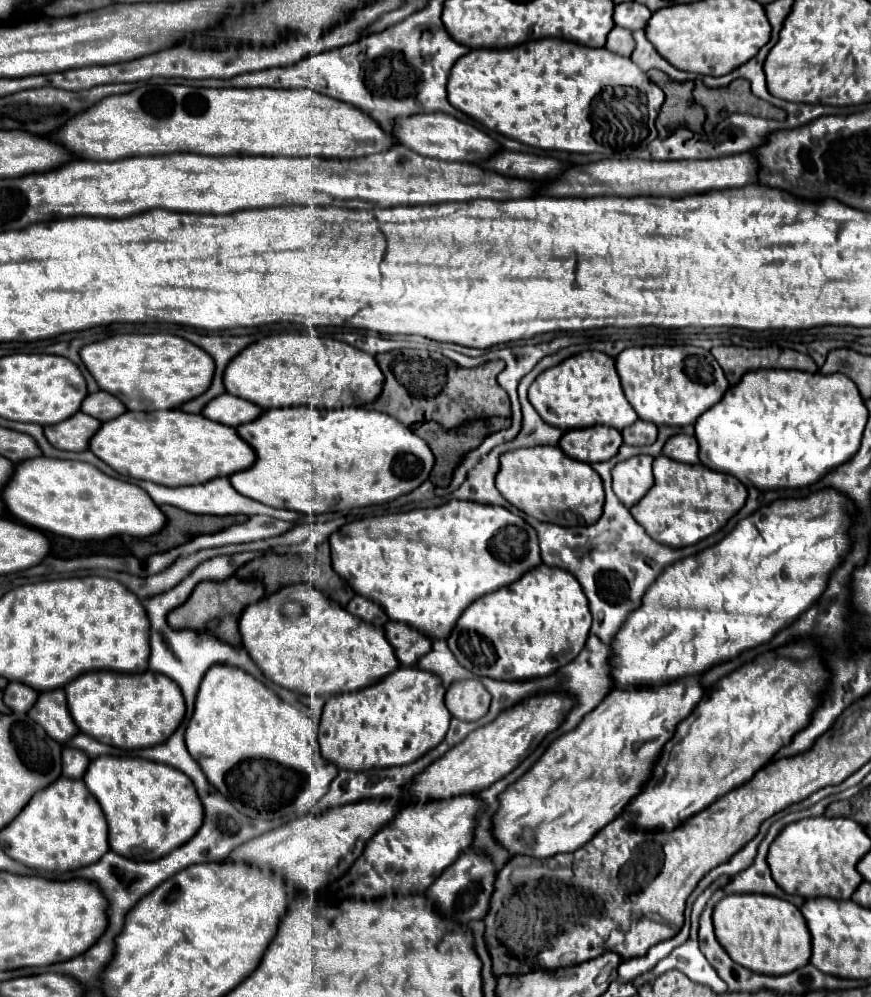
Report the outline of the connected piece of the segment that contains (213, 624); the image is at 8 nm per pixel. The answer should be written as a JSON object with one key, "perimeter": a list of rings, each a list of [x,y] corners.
{"perimeter":[[[231,576],[227,580],[221,580],[221,582],[205,580],[205,582],[199,582],[195,586],[195,590],[187,598],[187,602],[183,602],[181,606],[177,606],[175,610],[169,612],[167,620],[175,630],[193,628],[193,630],[213,634],[231,646],[241,646],[239,616],[241,616],[245,606],[259,602],[263,596],[265,596],[265,586],[259,580],[239,580],[237,576]]]}

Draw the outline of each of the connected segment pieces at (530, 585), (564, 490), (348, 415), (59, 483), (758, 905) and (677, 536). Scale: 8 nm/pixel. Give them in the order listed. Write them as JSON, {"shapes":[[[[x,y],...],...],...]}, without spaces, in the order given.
{"shapes":[[[[539,564],[523,578],[475,600],[447,638],[457,662],[475,676],[531,680],[549,676],[583,650],[591,628],[587,598],[573,574]]],[[[559,446],[517,448],[501,454],[497,472],[497,490],[505,500],[537,520],[559,524],[595,524],[603,512],[603,482],[601,476],[587,464],[569,458]]],[[[309,406],[269,408],[261,418],[257,418],[257,422],[237,426],[237,434],[255,450],[257,460],[249,470],[229,476],[233,488],[261,504],[307,514],[391,502],[421,486],[429,478],[435,462],[425,440],[397,422],[397,418],[363,406],[341,410],[317,410]]],[[[39,456],[15,464],[13,482],[1,490],[1,500],[21,522],[39,530],[69,534],[75,540],[103,540],[117,534],[145,538],[165,526],[163,512],[145,490],[131,482],[111,478],[93,464],[75,460]]],[[[729,894],[713,910],[719,944],[729,958],[759,974],[787,974],[809,962],[811,936],[805,918],[791,902],[769,894]]],[[[657,456],[653,462],[653,476],[655,484],[649,488],[645,498],[631,508],[631,514],[653,540],[673,548],[697,544],[699,540],[719,532],[747,500],[745,484],[737,482],[733,474],[721,474],[701,464],[693,466],[667,456]]]]}

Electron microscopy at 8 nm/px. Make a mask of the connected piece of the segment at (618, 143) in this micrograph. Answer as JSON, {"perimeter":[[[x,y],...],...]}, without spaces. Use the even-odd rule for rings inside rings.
{"perimeter":[[[545,38],[503,50],[469,50],[453,64],[447,98],[475,122],[521,144],[581,154],[607,150],[607,156],[621,158],[625,154],[623,146],[633,152],[645,150],[645,146],[657,138],[655,118],[665,94],[631,58],[613,54],[607,48],[589,48],[577,42]]]}

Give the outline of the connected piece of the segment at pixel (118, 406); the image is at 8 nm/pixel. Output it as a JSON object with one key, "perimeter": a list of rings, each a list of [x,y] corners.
{"perimeter":[[[95,392],[95,394],[89,394],[85,398],[85,402],[81,404],[81,412],[101,420],[101,422],[107,422],[107,420],[113,420],[117,416],[121,416],[127,408],[119,402],[119,398],[115,398],[113,394],[109,392]]]}

